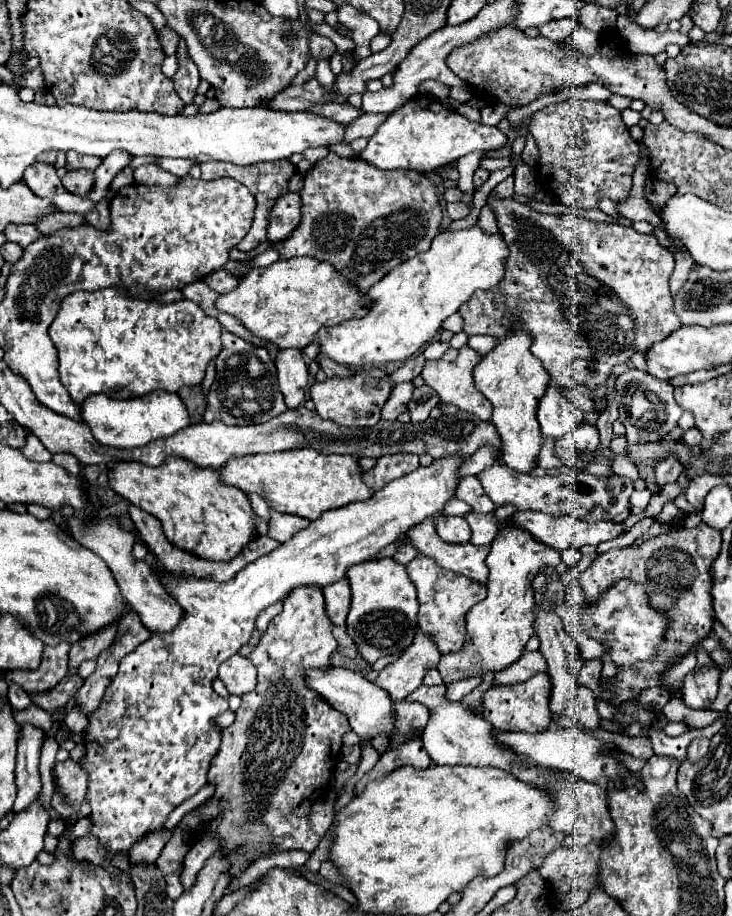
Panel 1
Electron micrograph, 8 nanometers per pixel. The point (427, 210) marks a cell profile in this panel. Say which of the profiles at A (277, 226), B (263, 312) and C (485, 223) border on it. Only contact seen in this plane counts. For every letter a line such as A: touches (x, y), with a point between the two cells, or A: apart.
A: touches (296, 225)
B: touches (330, 264)
C: apart

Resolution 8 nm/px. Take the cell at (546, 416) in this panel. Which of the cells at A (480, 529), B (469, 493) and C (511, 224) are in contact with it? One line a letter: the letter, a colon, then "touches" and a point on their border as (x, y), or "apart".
A: apart
B: apart
C: touches (558, 384)

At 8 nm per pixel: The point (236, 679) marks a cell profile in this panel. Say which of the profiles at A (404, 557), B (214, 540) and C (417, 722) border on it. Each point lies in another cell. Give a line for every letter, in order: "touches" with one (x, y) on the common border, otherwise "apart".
A: apart
B: apart
C: apart

